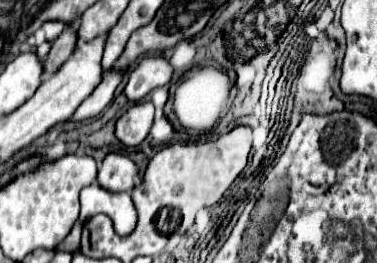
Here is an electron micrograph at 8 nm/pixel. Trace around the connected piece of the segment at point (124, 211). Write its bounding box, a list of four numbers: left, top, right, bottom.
[80,182,136,236]

